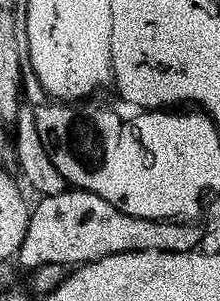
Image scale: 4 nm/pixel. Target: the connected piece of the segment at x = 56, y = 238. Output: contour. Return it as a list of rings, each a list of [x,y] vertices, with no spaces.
[[[68,188],[56,196],[37,199],[38,207],[35,205],[30,212],[28,220],[28,232],[24,232],[24,240],[20,244],[16,255],[16,262],[32,272],[36,267],[44,265],[45,262],[61,262],[63,264],[81,264],[84,262],[95,262],[104,256],[112,256],[120,252],[148,252],[159,250],[160,252],[188,252],[197,251],[202,241],[203,227],[191,224],[186,220],[163,220],[160,218],[137,218],[120,212],[108,200],[100,200],[87,190],[75,190]]]

